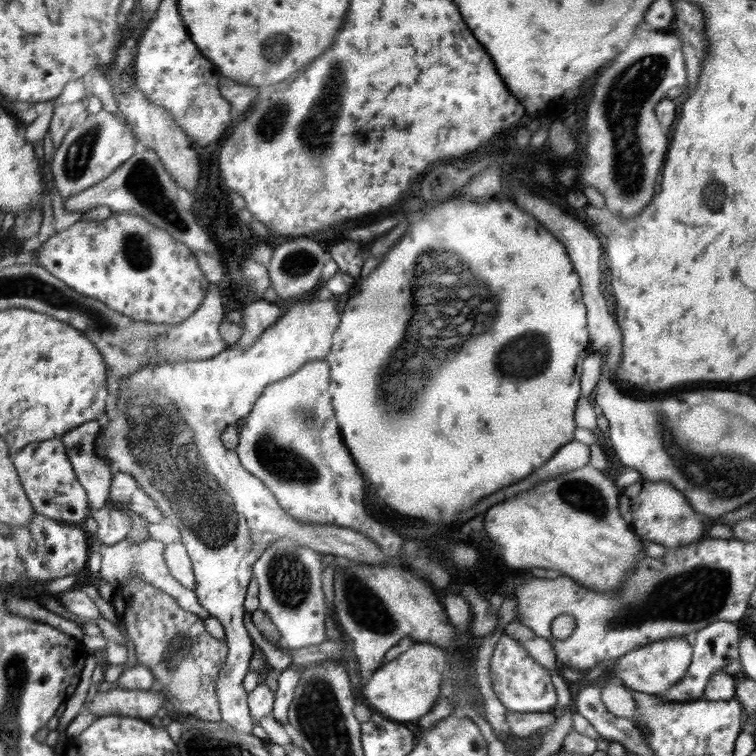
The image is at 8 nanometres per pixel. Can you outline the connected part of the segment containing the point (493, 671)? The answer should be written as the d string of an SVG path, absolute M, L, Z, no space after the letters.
M502 634L490 659L490 674L494 692L507 710L521 713L554 710L557 696L549 671L536 663L518 641Z

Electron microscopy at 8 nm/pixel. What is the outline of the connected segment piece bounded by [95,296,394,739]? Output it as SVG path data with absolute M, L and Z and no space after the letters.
M338 296L335 299L317 298L315 301L296 303L245 349L227 348L206 360L160 361L129 374L127 379L120 381L117 415L109 421L108 418L102 420L102 429L95 440L95 453L113 464L116 470L131 474L156 502L165 521L176 525L181 532L181 543L189 553L195 574L193 591L198 603L209 616L217 618L225 631L228 654L216 683L220 714L222 720L229 724L229 729L242 738L252 739L254 726L247 703L248 693L242 686L242 680L253 656L253 640L244 626L243 603L247 586L253 578L256 559L275 540L288 538L316 552L348 558L351 562L376 566L385 564L387 560L394 561L372 539L355 530L335 524L300 524L294 520L279 505L272 491L242 466L236 451L225 447L221 439L228 425L241 422L250 414L266 387L279 385L283 378L294 374L307 362L326 358L334 331L340 324L338 306L342 306Z

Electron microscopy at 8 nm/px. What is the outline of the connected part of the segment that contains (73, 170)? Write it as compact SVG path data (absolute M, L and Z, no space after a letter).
M105 109L96 114L88 114L80 126L71 128L61 146L54 150L52 176L63 200L102 182L135 154L137 138L126 120L124 123L120 117L119 114L110 114Z

